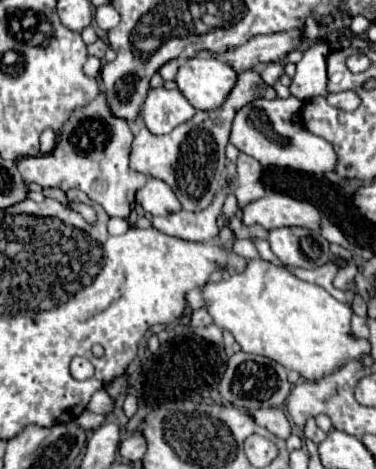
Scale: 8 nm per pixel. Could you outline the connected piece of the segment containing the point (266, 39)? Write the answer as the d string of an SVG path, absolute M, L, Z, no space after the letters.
M279 32L269 36L255 36L237 50L227 50L225 54L213 54L213 56L227 62L237 72L245 72L251 70L251 66L255 64L281 62L289 52L299 50L301 42L303 42L301 34L289 36L287 32Z

